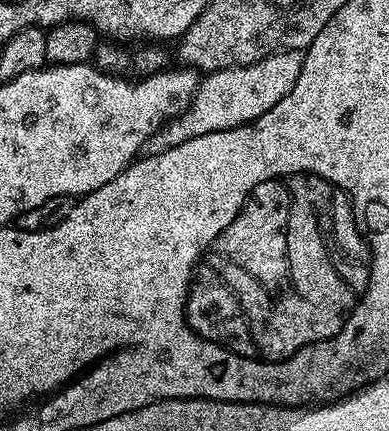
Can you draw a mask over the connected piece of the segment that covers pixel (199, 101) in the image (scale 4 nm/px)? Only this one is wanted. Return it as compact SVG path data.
M301 50L277 51L252 65L203 74L198 92L192 97L189 107L181 111L178 118L165 123L146 143L145 150L150 153L167 151L176 145L184 145L184 141L204 137L204 133L236 129L264 117L264 113L268 113L276 101L289 95L292 85L296 85L296 77L300 77L302 68L302 56Z

